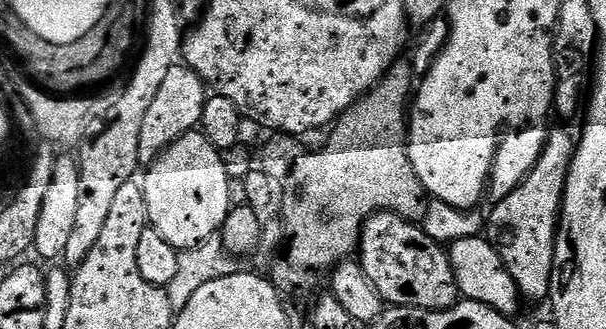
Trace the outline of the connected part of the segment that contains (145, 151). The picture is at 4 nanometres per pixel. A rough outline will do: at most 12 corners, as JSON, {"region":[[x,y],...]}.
{"region":[[171,67],[139,131],[138,162],[152,165],[200,126],[207,86]]}

